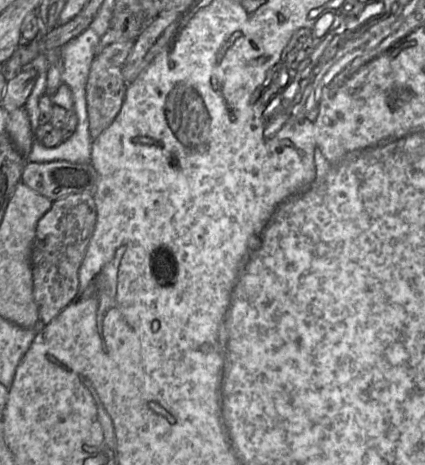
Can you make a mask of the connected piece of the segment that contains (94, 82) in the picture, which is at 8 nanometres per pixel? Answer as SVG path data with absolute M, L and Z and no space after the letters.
M94 57L85 88L91 145L120 112L127 87L121 67Z

